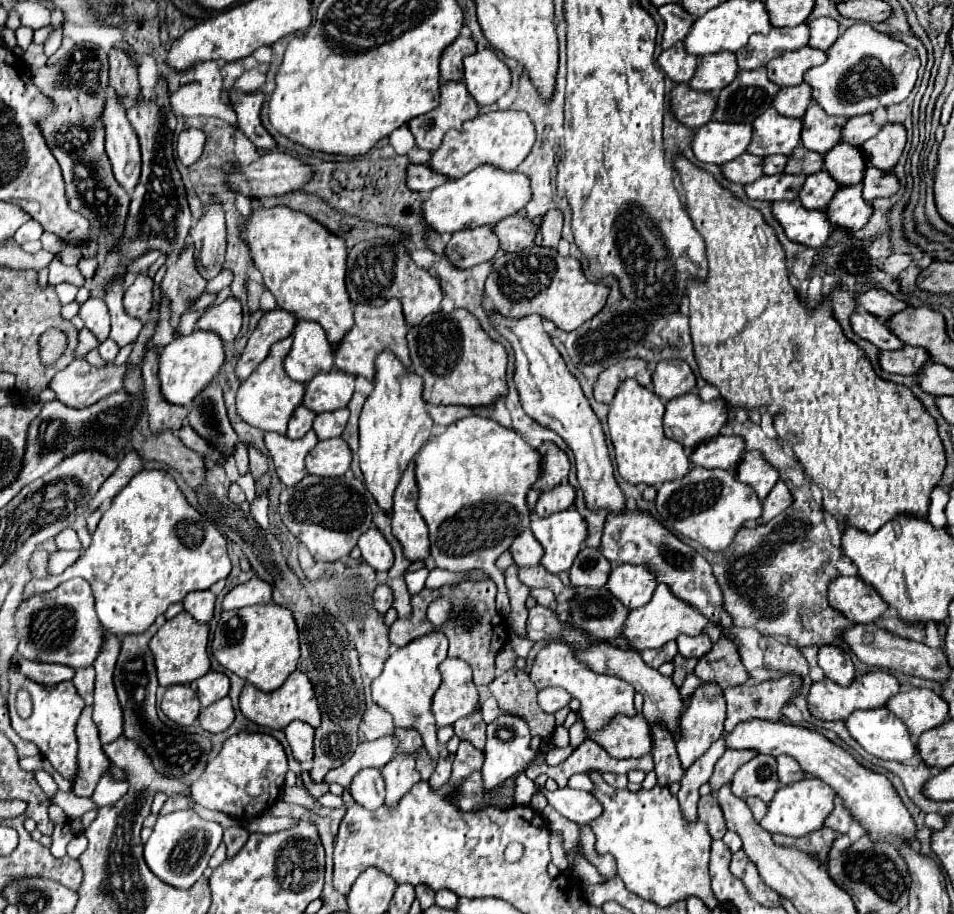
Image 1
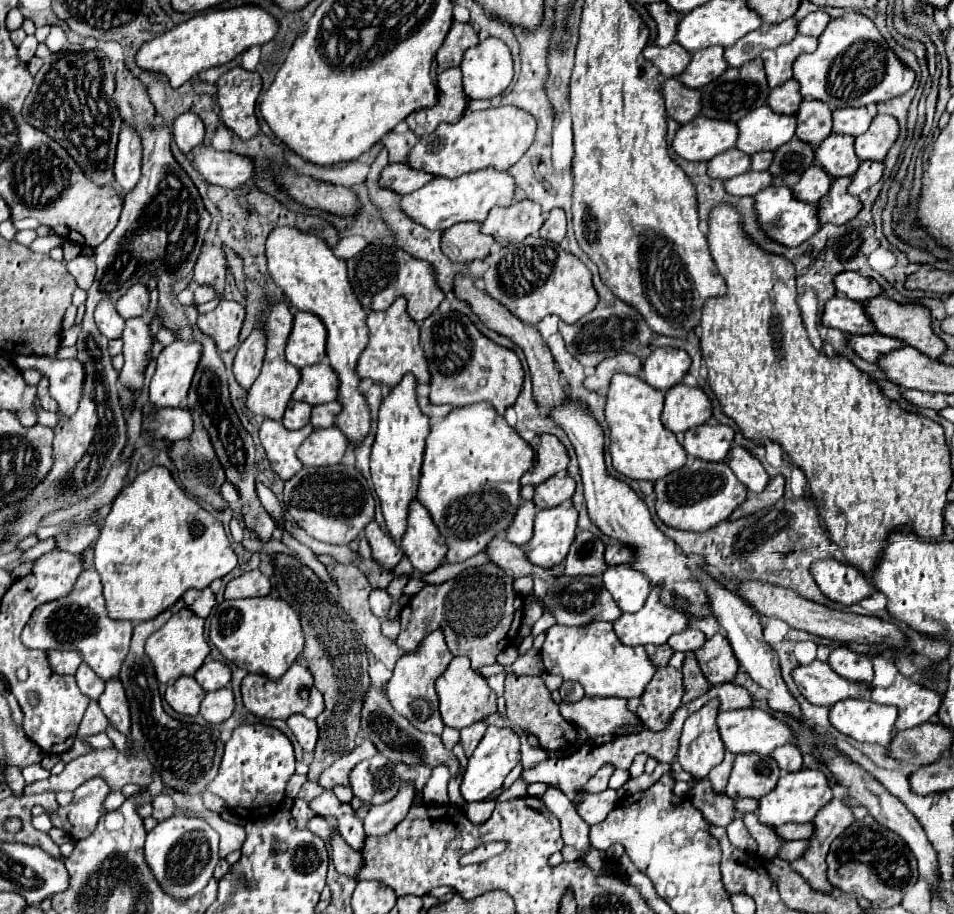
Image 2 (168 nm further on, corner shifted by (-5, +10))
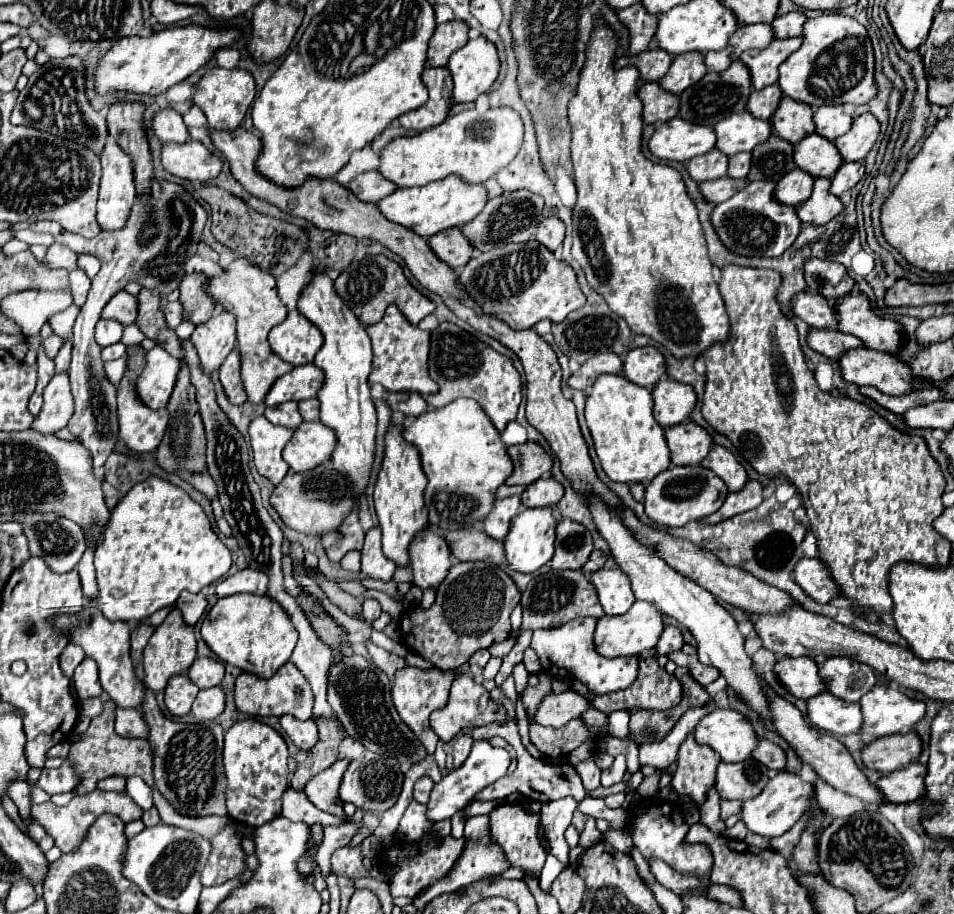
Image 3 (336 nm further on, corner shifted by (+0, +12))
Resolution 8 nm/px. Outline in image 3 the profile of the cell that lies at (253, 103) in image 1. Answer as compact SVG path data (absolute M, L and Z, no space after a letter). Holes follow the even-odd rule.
M215 67L215 69L209 69L197 83L197 93L195 93L193 101L205 113L211 129L235 131L237 127L241 127L243 117L245 117L253 97L255 97L255 81L249 71Z

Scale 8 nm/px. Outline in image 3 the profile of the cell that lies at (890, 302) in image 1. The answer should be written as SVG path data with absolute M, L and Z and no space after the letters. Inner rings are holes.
M809 259L805 263L805 281L809 291L819 291L833 301L849 295L855 287L855 281L847 275L843 265L821 259Z

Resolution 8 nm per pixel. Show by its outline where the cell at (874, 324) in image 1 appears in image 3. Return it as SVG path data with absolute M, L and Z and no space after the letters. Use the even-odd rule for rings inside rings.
M799 293L793 299L793 313L813 329L837 329L837 311L823 297L813 293Z

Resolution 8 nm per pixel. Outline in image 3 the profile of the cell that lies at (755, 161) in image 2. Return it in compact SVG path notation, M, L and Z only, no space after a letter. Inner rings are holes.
M743 153L743 155L731 155L731 163L729 163L729 175L739 179L739 177L747 177L751 169L751 153Z

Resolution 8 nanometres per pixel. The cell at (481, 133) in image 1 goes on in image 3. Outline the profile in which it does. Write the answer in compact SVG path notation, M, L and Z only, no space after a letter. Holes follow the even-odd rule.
M509 107L489 109L483 115L475 109L467 109L417 135L393 139L381 151L379 171L385 179L397 183L397 187L427 185L431 181L445 179L451 173L469 183L483 183L515 159L523 145L523 133L525 127L519 113Z

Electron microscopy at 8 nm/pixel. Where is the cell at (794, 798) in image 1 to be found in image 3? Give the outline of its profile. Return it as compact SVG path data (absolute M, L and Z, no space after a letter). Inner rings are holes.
M779 771L773 779L769 779L769 783L761 791L761 795L743 803L741 821L753 833L759 833L759 835L765 835L765 837L779 837L797 823L797 819L807 811L807 807L811 805L813 799L815 799L815 787L811 783L805 783L795 773Z

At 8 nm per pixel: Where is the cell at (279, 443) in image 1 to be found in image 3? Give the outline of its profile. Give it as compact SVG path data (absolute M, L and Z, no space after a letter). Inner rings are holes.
M261 415L251 421L249 435L251 435L253 461L257 471L277 485L289 471L289 465L283 461L281 451L287 445L287 441L293 437L293 431L277 427Z

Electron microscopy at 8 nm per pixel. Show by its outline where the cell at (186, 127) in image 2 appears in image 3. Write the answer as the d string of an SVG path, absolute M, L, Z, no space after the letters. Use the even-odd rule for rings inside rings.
M163 109L153 117L153 131L163 143L185 143L189 139L187 125L175 109Z

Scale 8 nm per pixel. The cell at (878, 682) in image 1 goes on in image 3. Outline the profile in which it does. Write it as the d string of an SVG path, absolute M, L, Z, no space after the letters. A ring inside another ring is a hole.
M783 657L775 665L777 677L789 693L799 699L811 699L827 691L827 683L819 675L819 665L811 657Z

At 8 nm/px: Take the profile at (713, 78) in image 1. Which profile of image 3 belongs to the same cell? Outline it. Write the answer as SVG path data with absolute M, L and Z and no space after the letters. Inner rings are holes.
M701 51L687 53L687 55L677 55L671 63L669 73L659 81L661 87L679 95L681 91L691 87L693 83L701 81L707 73L707 65L705 65L703 57L705 55Z

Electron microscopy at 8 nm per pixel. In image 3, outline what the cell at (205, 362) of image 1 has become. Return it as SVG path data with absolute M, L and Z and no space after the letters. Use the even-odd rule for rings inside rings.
M159 345L147 351L147 365L137 381L137 393L143 399L143 403L147 403L153 409L165 407L173 393L181 365L183 363L177 357L169 355Z

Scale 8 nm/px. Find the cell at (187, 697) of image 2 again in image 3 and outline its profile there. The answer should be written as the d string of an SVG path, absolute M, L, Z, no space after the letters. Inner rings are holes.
M175 675L165 687L165 705L173 715L183 717L191 711L197 693L199 687L195 687L195 683L187 675Z

